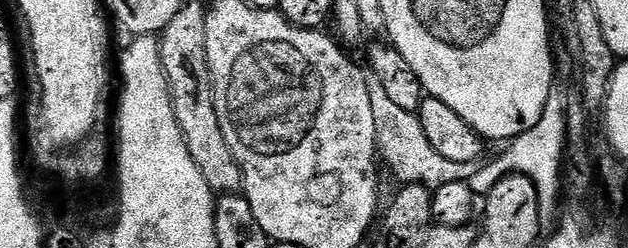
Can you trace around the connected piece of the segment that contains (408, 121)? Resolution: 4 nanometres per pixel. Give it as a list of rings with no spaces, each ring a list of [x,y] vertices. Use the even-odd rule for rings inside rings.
[[[369,74],[367,76],[367,91],[370,92],[370,107],[373,108],[373,118],[374,118],[374,129],[375,129],[375,139],[376,139],[376,146],[377,146],[377,152],[379,155],[379,158],[381,159],[381,162],[384,163],[388,167],[389,171],[392,173],[393,177],[397,180],[399,184],[406,184],[406,185],[422,185],[426,186],[428,189],[436,190],[442,185],[447,185],[449,183],[456,183],[456,182],[473,182],[472,179],[476,178],[481,169],[482,173],[482,165],[480,161],[471,161],[470,163],[459,163],[459,162],[453,162],[451,159],[443,158],[442,155],[439,155],[438,151],[434,150],[434,147],[430,144],[430,139],[426,136],[426,131],[422,128],[422,123],[420,121],[419,116],[416,113],[412,113],[410,111],[403,110],[402,107],[396,106],[395,102],[391,101],[390,95],[387,94],[385,88],[382,86],[382,81],[378,79],[377,76],[374,76],[372,74]]]

